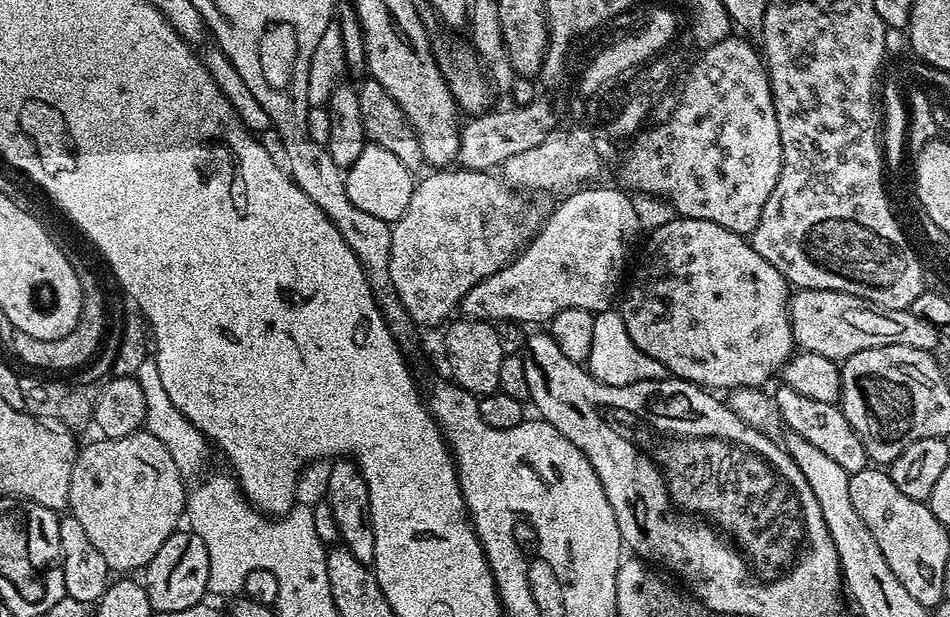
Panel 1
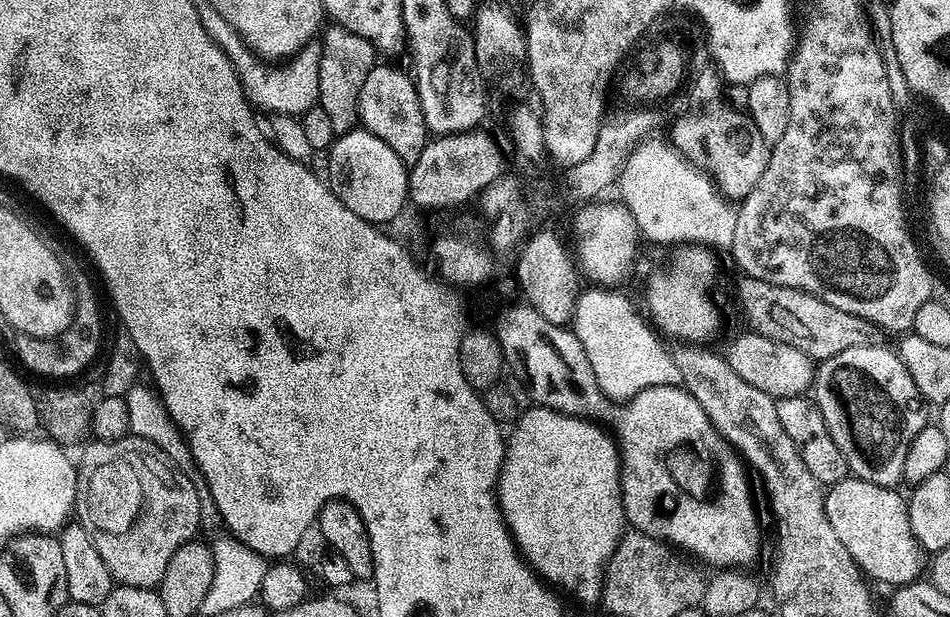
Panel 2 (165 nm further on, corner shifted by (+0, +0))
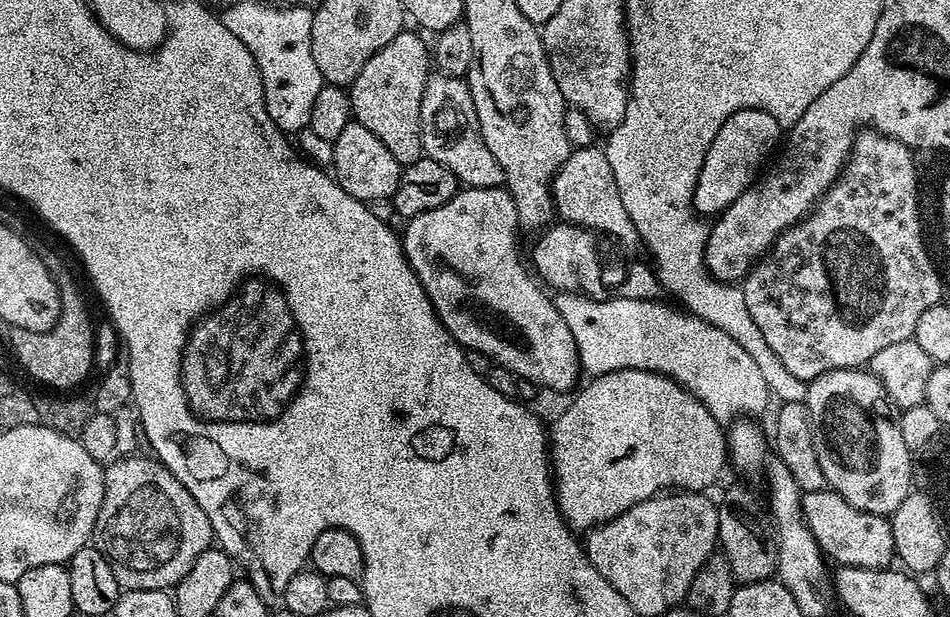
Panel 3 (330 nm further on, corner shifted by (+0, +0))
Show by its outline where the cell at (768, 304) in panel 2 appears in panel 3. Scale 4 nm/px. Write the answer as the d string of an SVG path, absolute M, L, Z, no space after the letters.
M573 147L566 162L556 171L556 177L552 179L555 215L561 221L612 236L616 242L624 243L628 248L637 247L640 235L634 222L630 222L630 214L626 214L622 194L618 194L618 182L614 182L610 158L606 158L603 147L596 147Z

